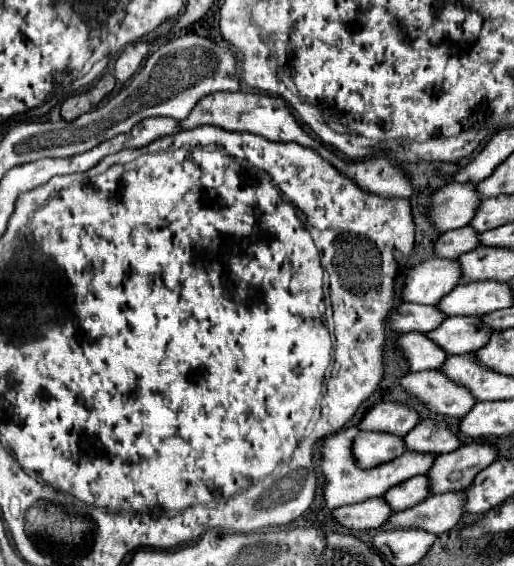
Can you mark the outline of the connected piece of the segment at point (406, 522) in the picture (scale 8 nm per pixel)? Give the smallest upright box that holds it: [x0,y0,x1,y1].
[378,492,464,534]

